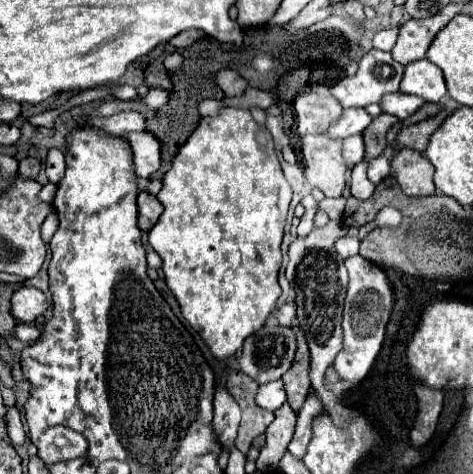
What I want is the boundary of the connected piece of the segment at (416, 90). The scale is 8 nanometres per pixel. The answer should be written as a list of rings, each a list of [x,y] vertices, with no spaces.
[[[416,60],[406,66],[404,78],[400,84],[402,94],[414,94],[424,98],[426,102],[440,102],[446,98],[446,84],[442,70],[432,62]]]

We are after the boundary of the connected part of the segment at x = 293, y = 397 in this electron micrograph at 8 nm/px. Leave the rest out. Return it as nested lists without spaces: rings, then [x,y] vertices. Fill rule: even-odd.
[[[292,326],[292,330],[296,332],[298,350],[296,350],[296,360],[292,362],[292,368],[282,376],[282,380],[284,380],[284,388],[288,394],[288,404],[298,412],[310,392],[310,378],[308,378],[310,354],[308,354],[308,346],[306,346],[306,338],[304,338],[302,330],[294,328],[294,326]]]

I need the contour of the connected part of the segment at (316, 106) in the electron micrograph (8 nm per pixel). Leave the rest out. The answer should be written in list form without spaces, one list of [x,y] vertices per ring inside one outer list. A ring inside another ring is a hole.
[[[314,92],[300,94],[294,100],[296,126],[298,134],[322,134],[338,116],[342,114],[342,106],[332,96],[318,96]]]

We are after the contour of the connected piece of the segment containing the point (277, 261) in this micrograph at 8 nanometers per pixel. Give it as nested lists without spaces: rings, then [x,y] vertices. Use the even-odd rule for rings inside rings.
[[[220,108],[218,116],[204,116],[200,118],[200,124],[196,126],[196,130],[192,132],[192,136],[186,140],[186,144],[178,150],[176,158],[172,160],[172,168],[164,174],[162,178],[162,190],[158,192],[158,200],[164,206],[164,212],[158,220],[158,224],[152,228],[150,232],[150,246],[160,254],[164,266],[164,276],[166,276],[166,284],[172,290],[172,294],[176,296],[180,308],[182,308],[182,316],[190,322],[190,326],[204,338],[204,342],[210,346],[212,354],[216,358],[228,358],[232,354],[236,354],[242,348],[242,342],[254,334],[264,322],[266,318],[272,314],[276,300],[280,296],[280,286],[278,286],[278,270],[282,264],[282,252],[280,252],[280,244],[282,244],[282,236],[284,236],[284,224],[286,224],[286,212],[288,212],[288,204],[292,200],[292,188],[284,178],[284,172],[280,168],[276,150],[274,150],[274,138],[268,132],[266,126],[256,124],[256,120],[252,118],[250,110],[242,110],[242,108]]]

